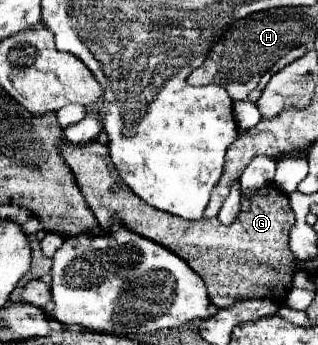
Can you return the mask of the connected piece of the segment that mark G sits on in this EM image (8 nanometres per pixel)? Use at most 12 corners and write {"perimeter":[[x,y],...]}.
{"perimeter":[[108,144],[60,154],[104,234],[112,220],[178,254],[214,306],[280,304],[294,278],[288,194],[238,218],[184,220],[116,182]]}

